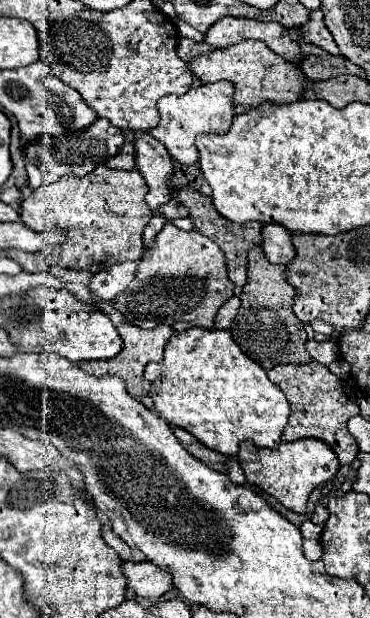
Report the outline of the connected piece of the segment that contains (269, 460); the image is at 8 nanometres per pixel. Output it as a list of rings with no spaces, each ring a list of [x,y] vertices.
[[[315,438],[281,442],[275,450],[255,448],[255,444],[251,440],[247,440],[239,446],[237,462],[243,468],[249,484],[261,488],[263,492],[267,492],[269,496],[279,500],[285,508],[289,508],[297,514],[307,512],[309,494],[323,482],[329,482],[339,470],[339,460],[337,460],[335,452],[331,448],[327,448],[327,444],[323,444],[321,440],[315,440]]]

